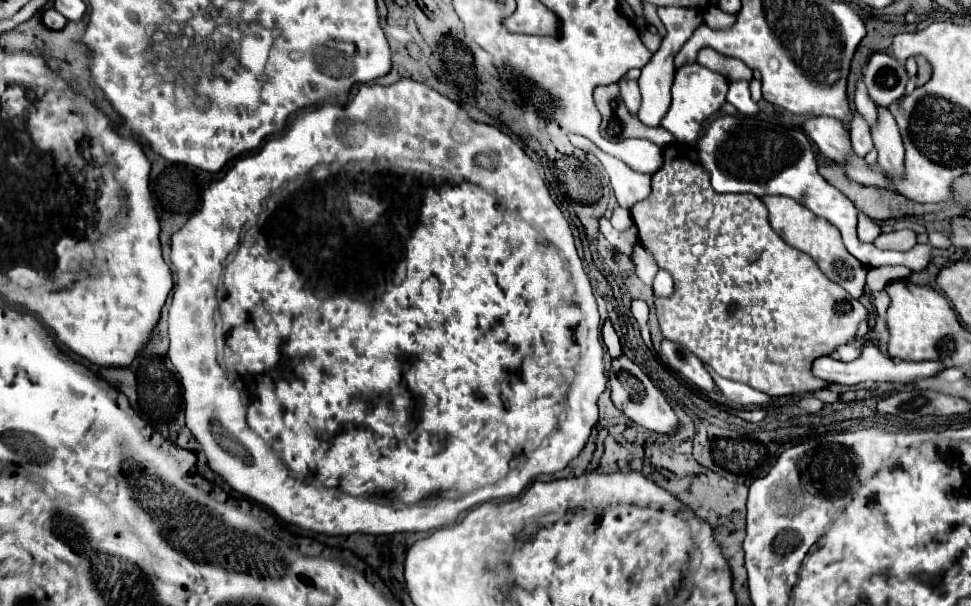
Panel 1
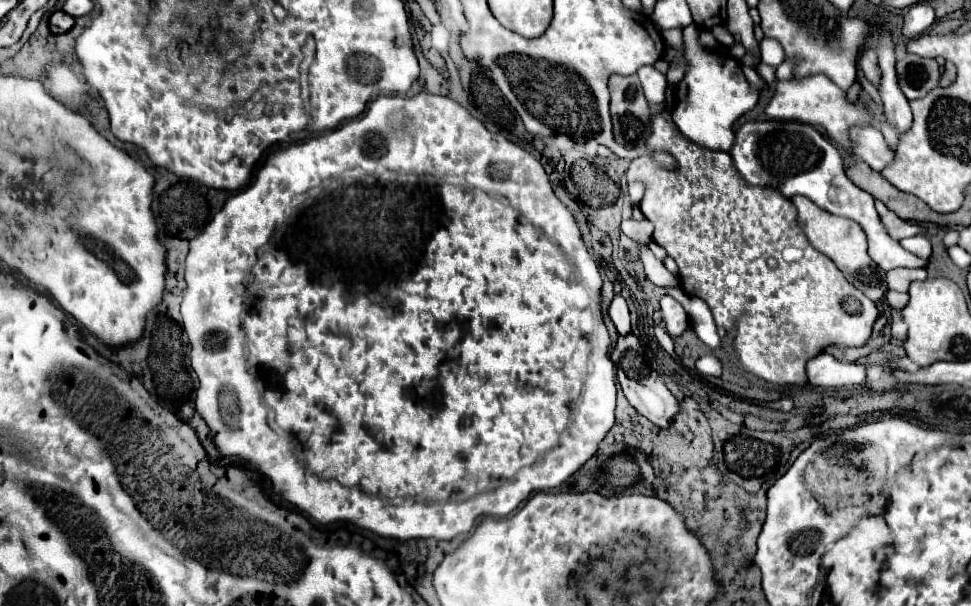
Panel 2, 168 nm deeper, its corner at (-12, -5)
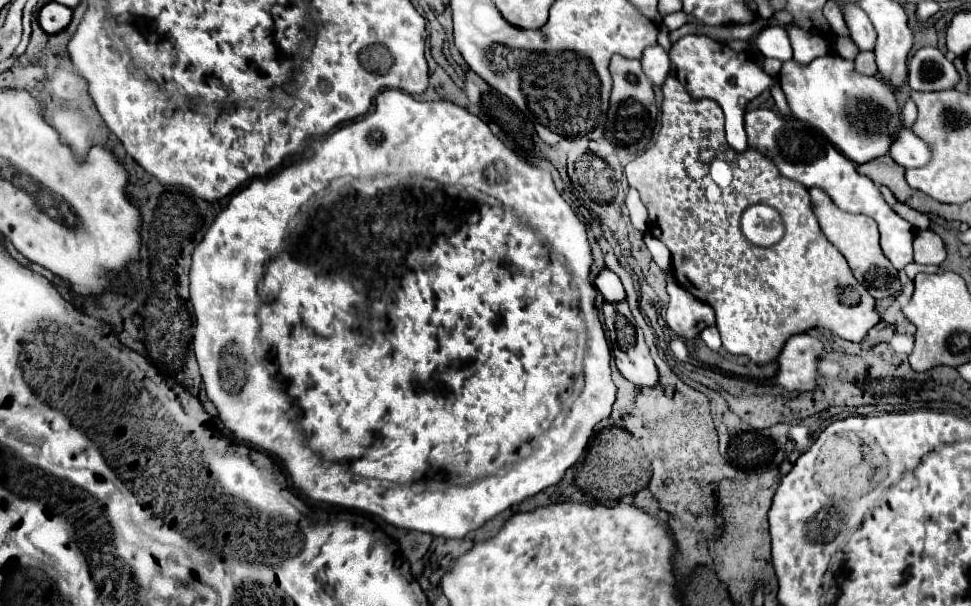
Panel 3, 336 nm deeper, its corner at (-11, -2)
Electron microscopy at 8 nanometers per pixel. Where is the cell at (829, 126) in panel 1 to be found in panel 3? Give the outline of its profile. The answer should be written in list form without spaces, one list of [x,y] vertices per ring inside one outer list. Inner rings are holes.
[[[899,130],[891,142],[889,156],[903,168],[919,168],[929,162],[929,148],[923,140],[917,140],[911,130]]]

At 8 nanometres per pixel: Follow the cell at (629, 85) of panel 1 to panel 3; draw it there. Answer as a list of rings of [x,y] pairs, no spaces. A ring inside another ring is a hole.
[[[659,44],[647,48],[641,56],[643,72],[651,80],[651,84],[655,84],[655,86],[663,86],[663,82],[669,74],[669,64],[671,64],[669,54]]]

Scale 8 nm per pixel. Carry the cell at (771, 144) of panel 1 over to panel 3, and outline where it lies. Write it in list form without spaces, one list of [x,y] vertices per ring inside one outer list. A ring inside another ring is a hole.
[[[757,108],[757,110],[751,110],[745,114],[745,132],[747,132],[749,148],[759,150],[763,156],[769,156],[775,162],[781,176],[801,182],[805,188],[823,190],[825,194],[829,194],[833,204],[845,212],[865,214],[869,218],[873,218],[879,226],[881,250],[883,250],[885,258],[897,270],[901,270],[905,264],[913,262],[911,242],[913,242],[915,230],[909,226],[909,222],[905,222],[901,216],[897,216],[887,206],[879,188],[867,176],[857,174],[855,164],[851,160],[847,160],[823,134],[805,126],[801,120],[777,114],[767,108]]]

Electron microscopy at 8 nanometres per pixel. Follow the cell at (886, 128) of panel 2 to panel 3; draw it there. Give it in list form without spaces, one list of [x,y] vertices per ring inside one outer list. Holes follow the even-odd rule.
[[[908,100],[900,112],[900,119],[904,126],[911,127],[917,118],[917,107],[912,100]]]

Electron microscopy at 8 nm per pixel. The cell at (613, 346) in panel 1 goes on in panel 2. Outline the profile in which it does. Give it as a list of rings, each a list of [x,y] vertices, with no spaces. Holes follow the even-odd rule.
[[[618,293],[614,295],[614,299],[612,299],[612,303],[610,303],[610,309],[608,309],[608,315],[610,315],[610,319],[614,321],[618,333],[622,333],[622,335],[630,333],[628,303],[626,303],[626,299],[624,299],[622,295],[618,295]]]

